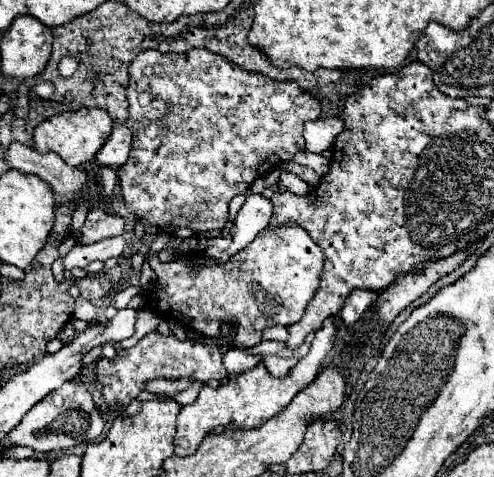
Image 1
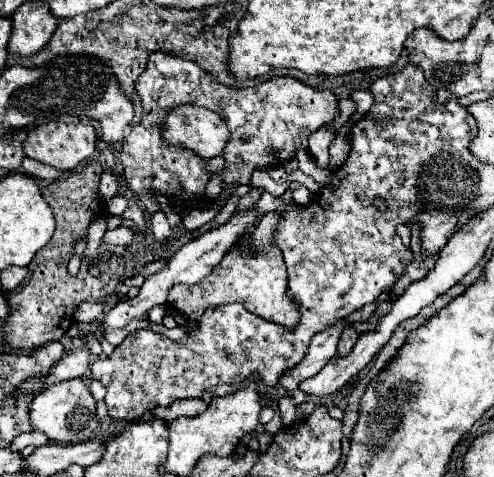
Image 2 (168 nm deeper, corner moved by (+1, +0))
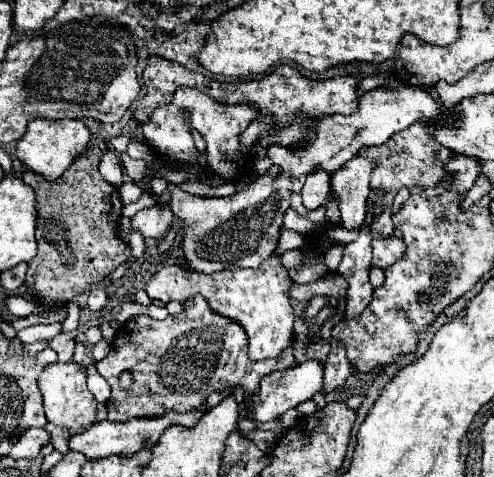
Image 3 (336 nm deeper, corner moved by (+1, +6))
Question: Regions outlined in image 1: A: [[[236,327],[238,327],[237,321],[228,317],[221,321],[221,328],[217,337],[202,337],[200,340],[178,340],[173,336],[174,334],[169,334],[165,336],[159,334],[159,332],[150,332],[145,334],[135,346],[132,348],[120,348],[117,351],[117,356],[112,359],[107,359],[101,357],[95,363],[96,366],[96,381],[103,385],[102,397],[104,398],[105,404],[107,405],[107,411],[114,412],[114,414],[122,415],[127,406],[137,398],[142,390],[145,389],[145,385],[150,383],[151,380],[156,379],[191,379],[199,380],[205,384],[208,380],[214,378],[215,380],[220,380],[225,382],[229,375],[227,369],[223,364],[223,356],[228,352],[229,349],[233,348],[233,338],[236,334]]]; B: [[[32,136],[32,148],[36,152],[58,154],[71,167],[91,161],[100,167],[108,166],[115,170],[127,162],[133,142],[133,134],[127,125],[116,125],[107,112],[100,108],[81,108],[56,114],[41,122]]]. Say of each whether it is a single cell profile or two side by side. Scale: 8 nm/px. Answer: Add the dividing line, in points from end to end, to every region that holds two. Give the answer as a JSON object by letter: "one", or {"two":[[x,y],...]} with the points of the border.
{"A":"one","B":{"two":[[115,124],[106,140],[96,152],[95,161]]}}

